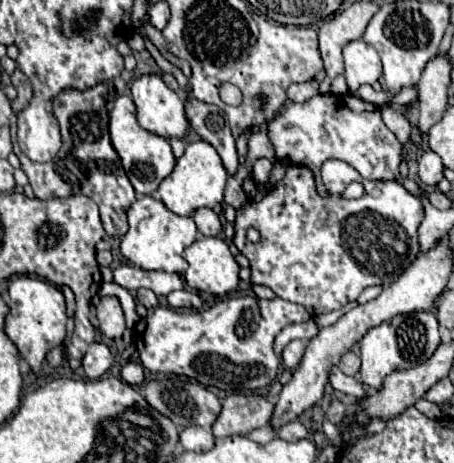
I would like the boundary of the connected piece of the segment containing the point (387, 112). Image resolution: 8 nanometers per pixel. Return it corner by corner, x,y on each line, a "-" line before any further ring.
388,106
382,110
382,118
385,125
391,130
402,144
402,157
406,159
405,145
410,139
413,127
408,117
404,114
396,112
393,107

